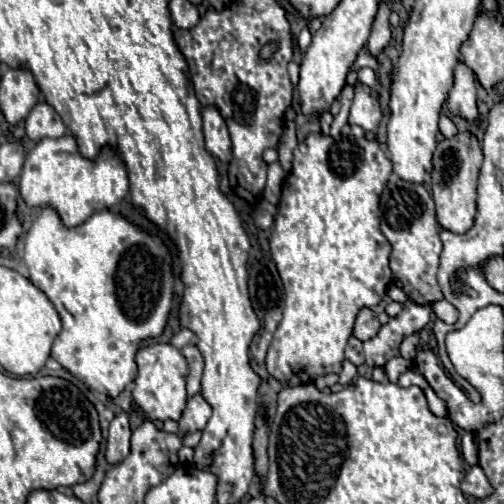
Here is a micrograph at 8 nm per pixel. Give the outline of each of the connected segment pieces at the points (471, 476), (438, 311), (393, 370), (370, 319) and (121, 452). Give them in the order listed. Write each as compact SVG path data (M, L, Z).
M472 466L462 482L462 492L466 496L474 496L474 498L486 498L490 496L490 492L494 492L494 488L490 488L488 478L484 476L480 466Z
M434 302L432 312L446 324L454 324L458 320L458 310L450 302Z
M396 356L396 358L392 358L392 360L386 362L386 374L388 374L388 378L390 378L392 382L396 382L398 376L400 376L402 372L406 372L408 368L410 368L410 362L404 360L402 356Z
M362 308L356 316L356 324L354 324L354 336L360 340L370 340L378 334L380 330L380 322L378 316L370 310L370 308Z
M118 412L110 422L110 432L106 442L106 460L110 464L116 464L128 452L130 452L130 414Z

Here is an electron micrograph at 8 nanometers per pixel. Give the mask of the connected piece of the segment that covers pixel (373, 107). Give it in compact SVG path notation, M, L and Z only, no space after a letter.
M356 84L354 86L354 102L350 108L350 124L358 124L366 130L366 138L374 138L378 132L378 122L382 118L380 112L380 102L372 94L372 90L366 84Z

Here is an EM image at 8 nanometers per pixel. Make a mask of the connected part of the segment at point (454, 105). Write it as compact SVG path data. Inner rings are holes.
M458 62L456 70L454 70L454 86L448 92L446 106L452 114L458 114L468 120L478 120L476 76L464 62Z

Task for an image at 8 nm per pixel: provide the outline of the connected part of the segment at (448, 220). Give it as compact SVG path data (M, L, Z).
M458 132L454 138L444 138L442 142L438 142L438 148L434 152L434 172L430 186L440 226L456 234L464 234L466 230L472 228L476 214L476 184L480 166L482 166L482 148L474 134Z

